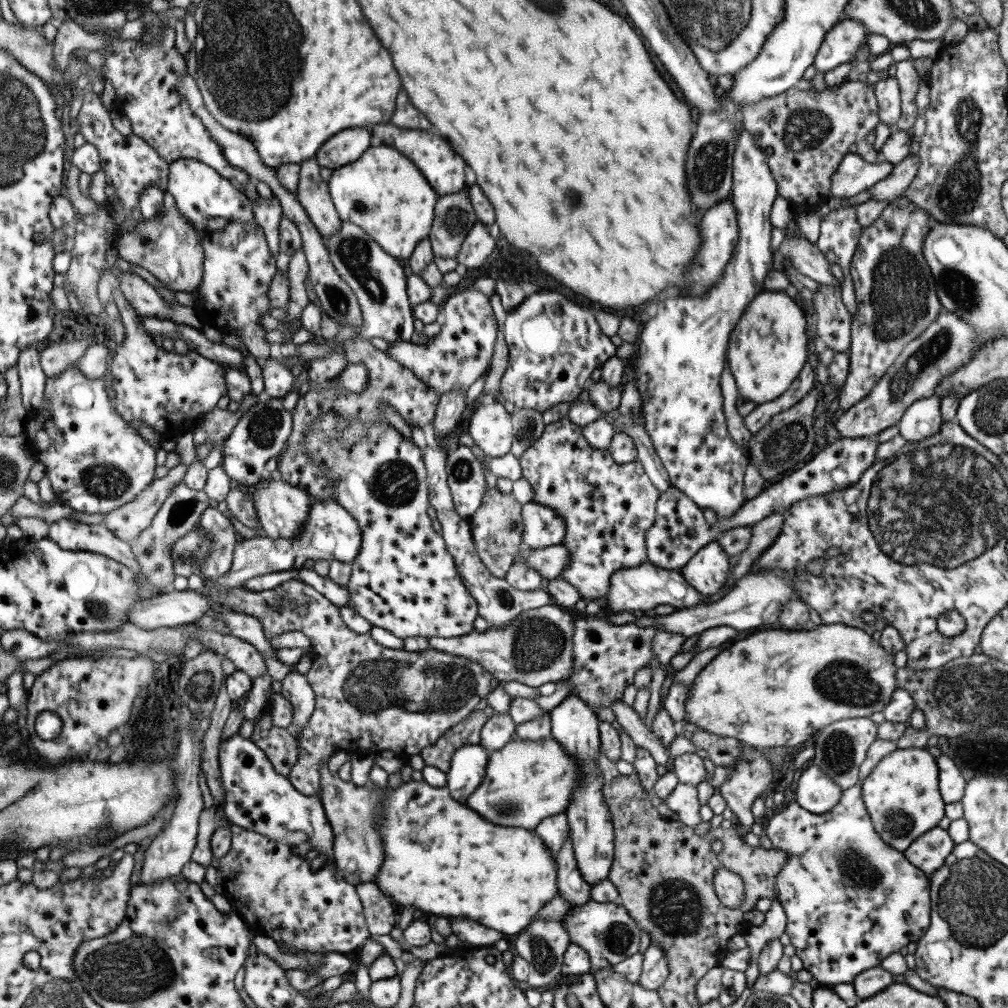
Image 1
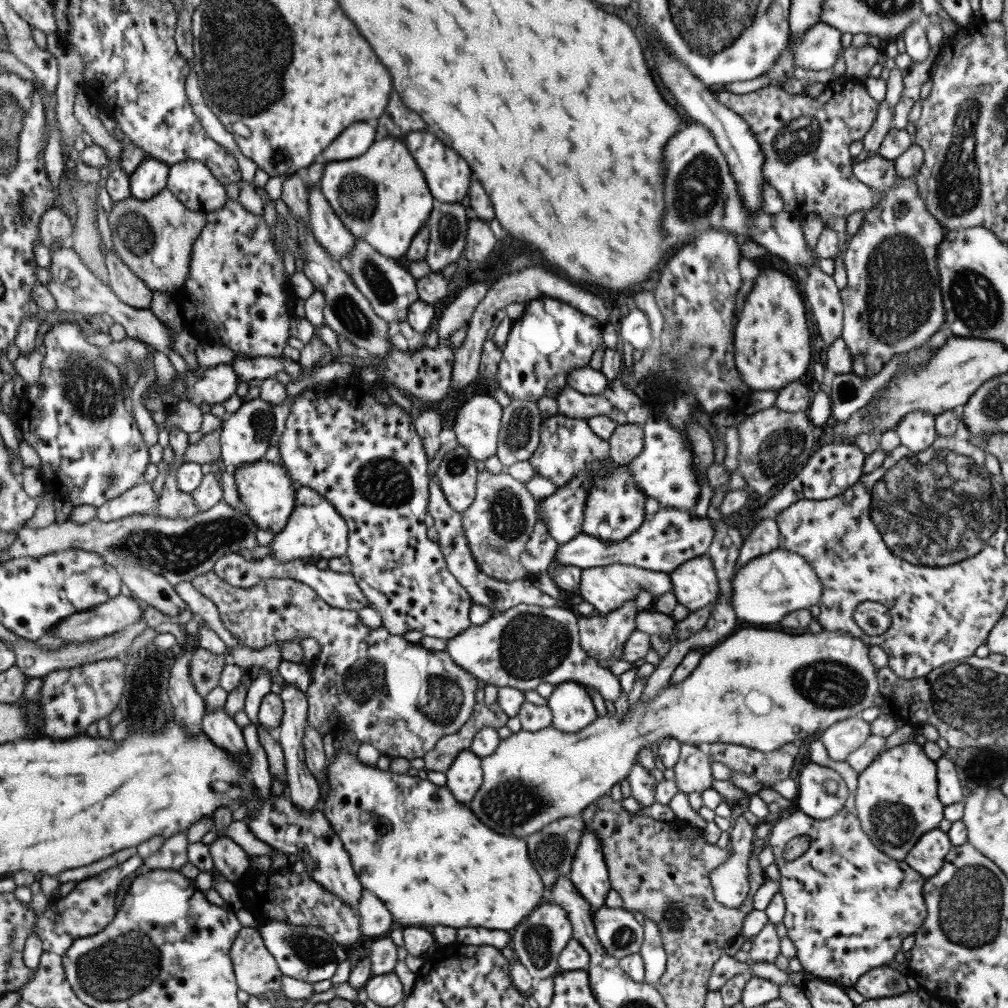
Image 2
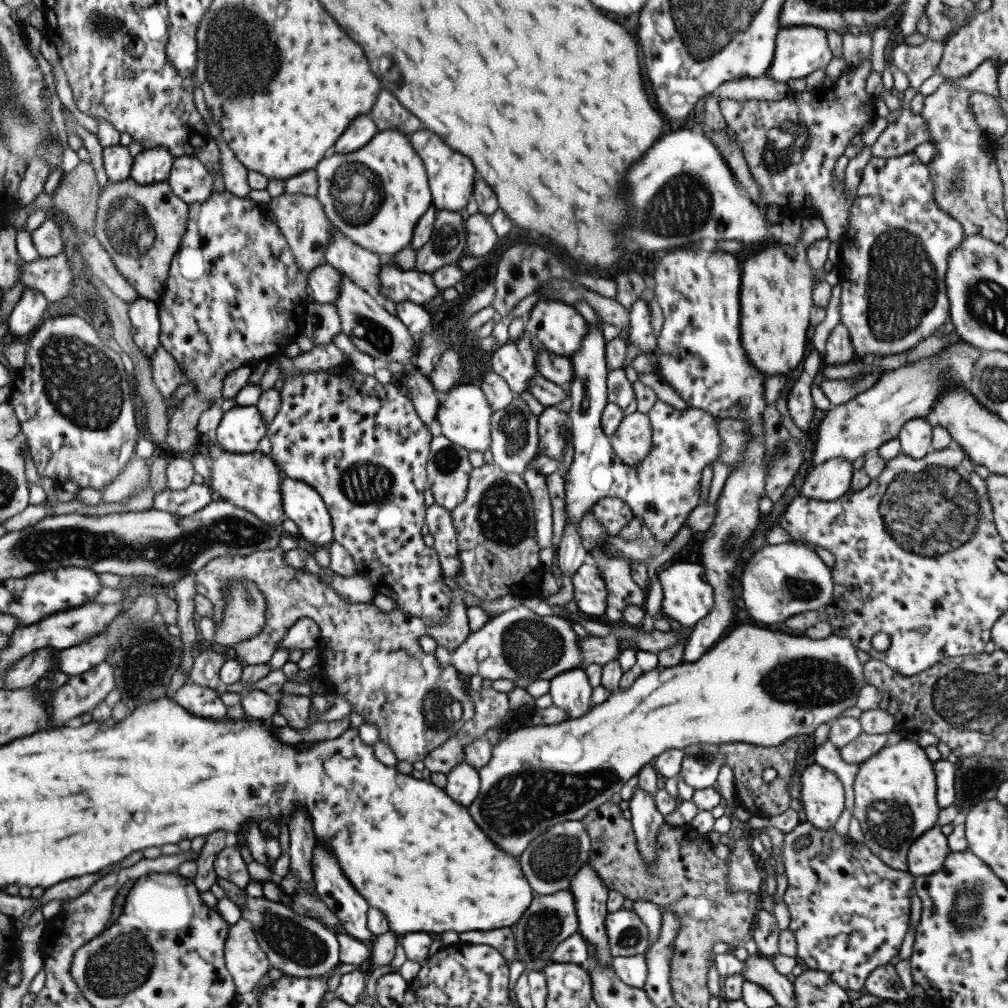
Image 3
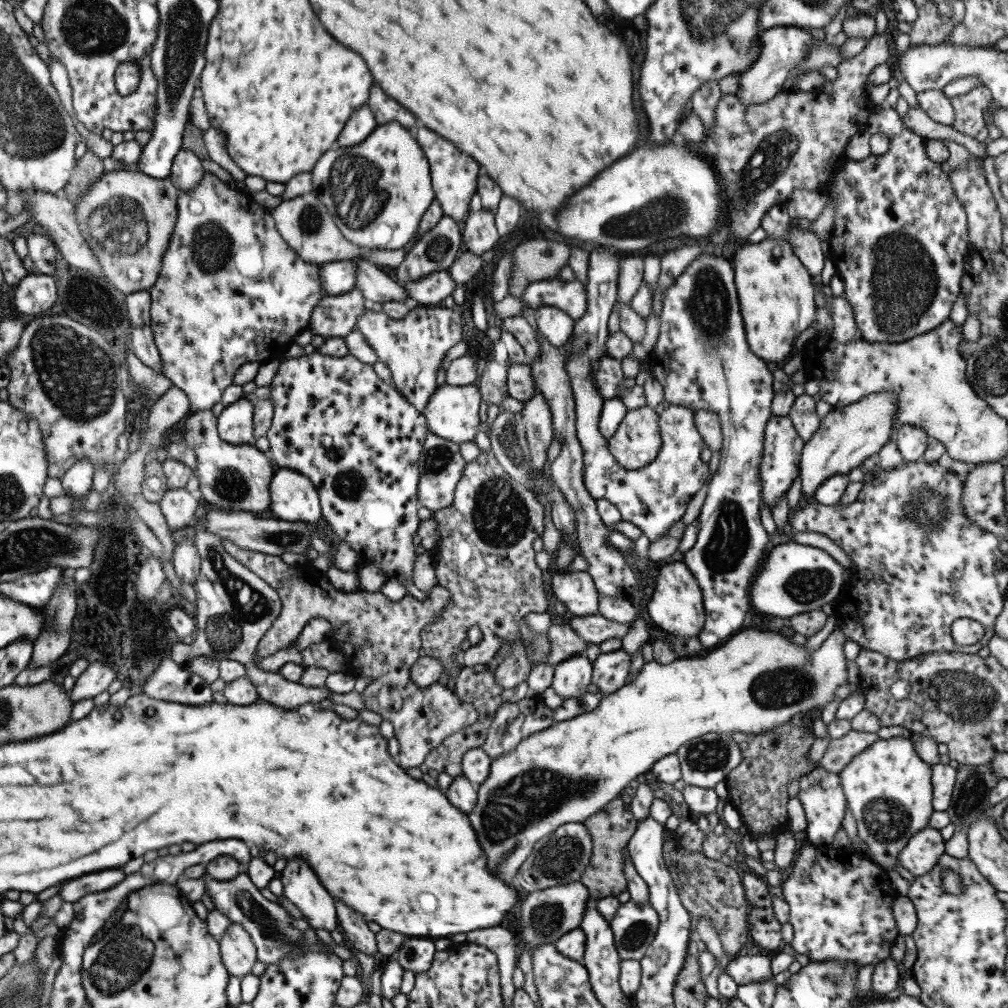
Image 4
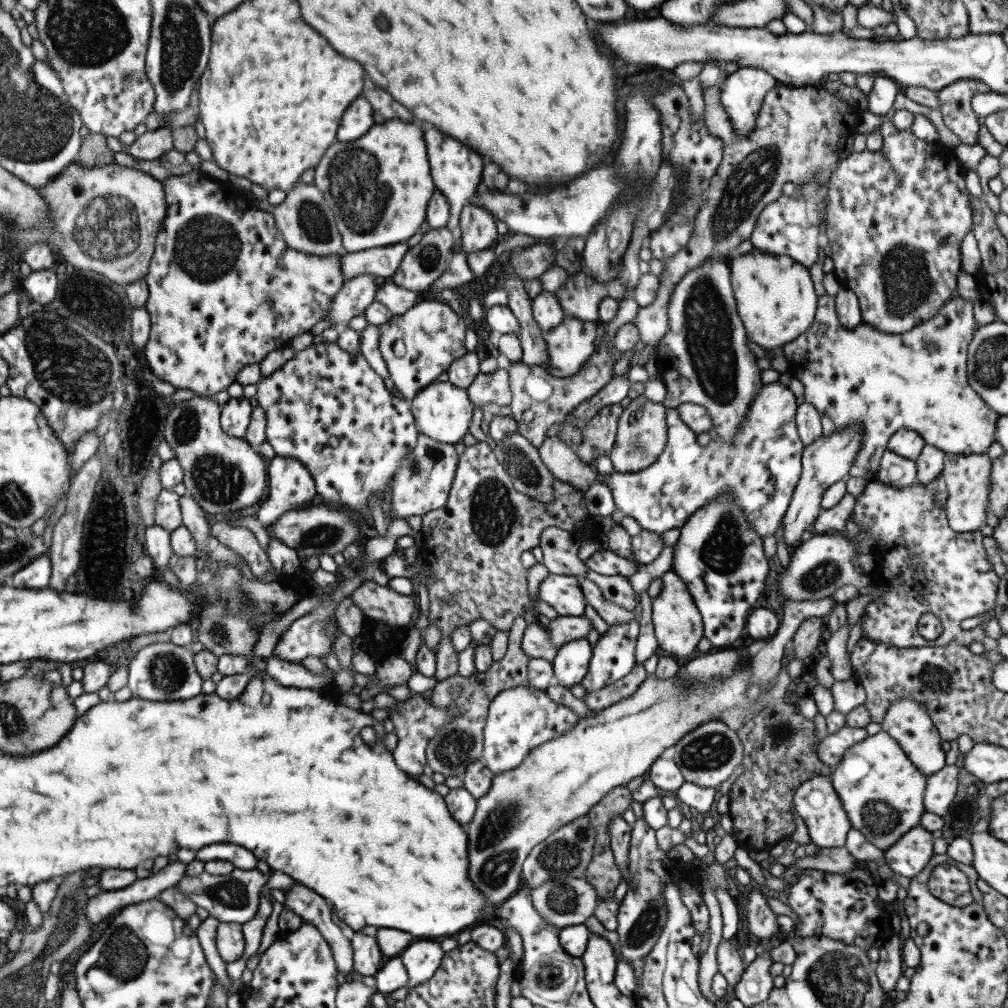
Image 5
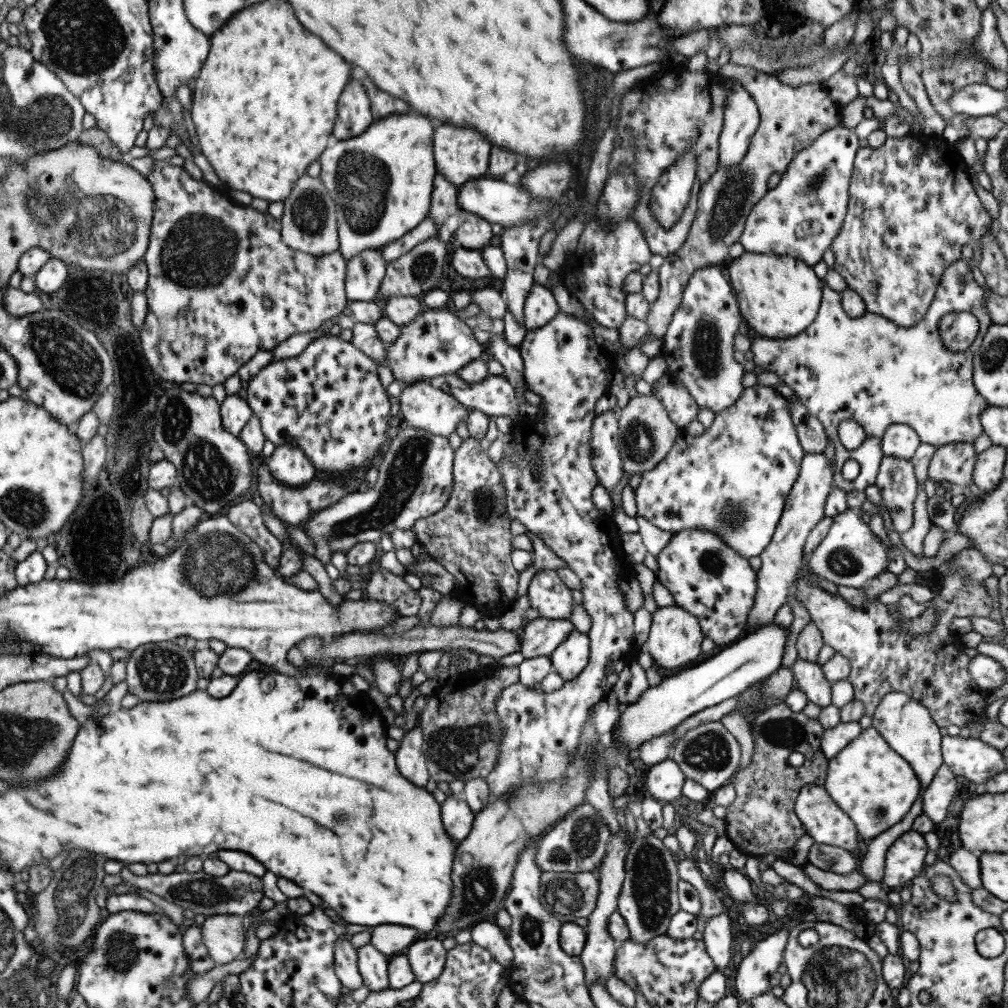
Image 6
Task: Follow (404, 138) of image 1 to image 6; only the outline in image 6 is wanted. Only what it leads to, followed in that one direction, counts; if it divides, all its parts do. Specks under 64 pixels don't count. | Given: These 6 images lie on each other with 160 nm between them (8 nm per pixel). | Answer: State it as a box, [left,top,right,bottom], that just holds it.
[432,123,492,188]

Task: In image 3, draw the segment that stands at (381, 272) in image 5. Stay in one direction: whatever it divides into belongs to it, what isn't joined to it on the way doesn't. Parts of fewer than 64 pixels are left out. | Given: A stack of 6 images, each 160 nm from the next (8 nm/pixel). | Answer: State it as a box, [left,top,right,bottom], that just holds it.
[306,263,339,303]

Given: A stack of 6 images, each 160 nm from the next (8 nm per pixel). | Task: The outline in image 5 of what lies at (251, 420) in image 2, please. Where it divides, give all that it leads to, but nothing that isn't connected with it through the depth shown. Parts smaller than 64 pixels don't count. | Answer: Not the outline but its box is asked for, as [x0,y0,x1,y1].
[220,398,251,439]

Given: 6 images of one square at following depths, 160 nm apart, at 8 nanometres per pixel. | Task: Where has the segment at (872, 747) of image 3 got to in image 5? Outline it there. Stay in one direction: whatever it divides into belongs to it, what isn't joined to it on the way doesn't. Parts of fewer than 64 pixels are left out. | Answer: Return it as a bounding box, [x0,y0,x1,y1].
[817,725,866,769]

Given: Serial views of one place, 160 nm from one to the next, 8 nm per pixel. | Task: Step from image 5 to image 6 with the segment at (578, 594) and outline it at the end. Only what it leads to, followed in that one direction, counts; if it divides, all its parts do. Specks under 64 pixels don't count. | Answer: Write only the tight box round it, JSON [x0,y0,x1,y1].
[526,569,571,620]

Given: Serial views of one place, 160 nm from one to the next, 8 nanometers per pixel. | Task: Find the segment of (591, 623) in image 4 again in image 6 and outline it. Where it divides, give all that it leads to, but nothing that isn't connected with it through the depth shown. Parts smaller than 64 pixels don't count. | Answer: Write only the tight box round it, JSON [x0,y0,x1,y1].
[519,617,574,659]

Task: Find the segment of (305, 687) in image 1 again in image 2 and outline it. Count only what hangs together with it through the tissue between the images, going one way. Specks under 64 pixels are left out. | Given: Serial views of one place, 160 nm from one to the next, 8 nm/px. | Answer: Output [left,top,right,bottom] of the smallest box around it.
[279,682,321,812]

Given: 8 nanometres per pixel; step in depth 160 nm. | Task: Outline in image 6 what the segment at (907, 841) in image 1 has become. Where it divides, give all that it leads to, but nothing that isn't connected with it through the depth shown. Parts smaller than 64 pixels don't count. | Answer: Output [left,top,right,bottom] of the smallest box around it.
[822,727,921,842]

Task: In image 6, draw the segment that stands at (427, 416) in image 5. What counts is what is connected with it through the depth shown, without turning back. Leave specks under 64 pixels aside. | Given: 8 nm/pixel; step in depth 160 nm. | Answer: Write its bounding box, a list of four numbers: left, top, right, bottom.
[398,380,471,438]

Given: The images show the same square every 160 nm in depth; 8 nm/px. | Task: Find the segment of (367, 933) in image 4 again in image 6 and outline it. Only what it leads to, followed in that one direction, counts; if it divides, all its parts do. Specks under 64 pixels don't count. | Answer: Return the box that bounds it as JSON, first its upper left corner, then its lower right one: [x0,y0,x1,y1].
[356,943,389,992]

